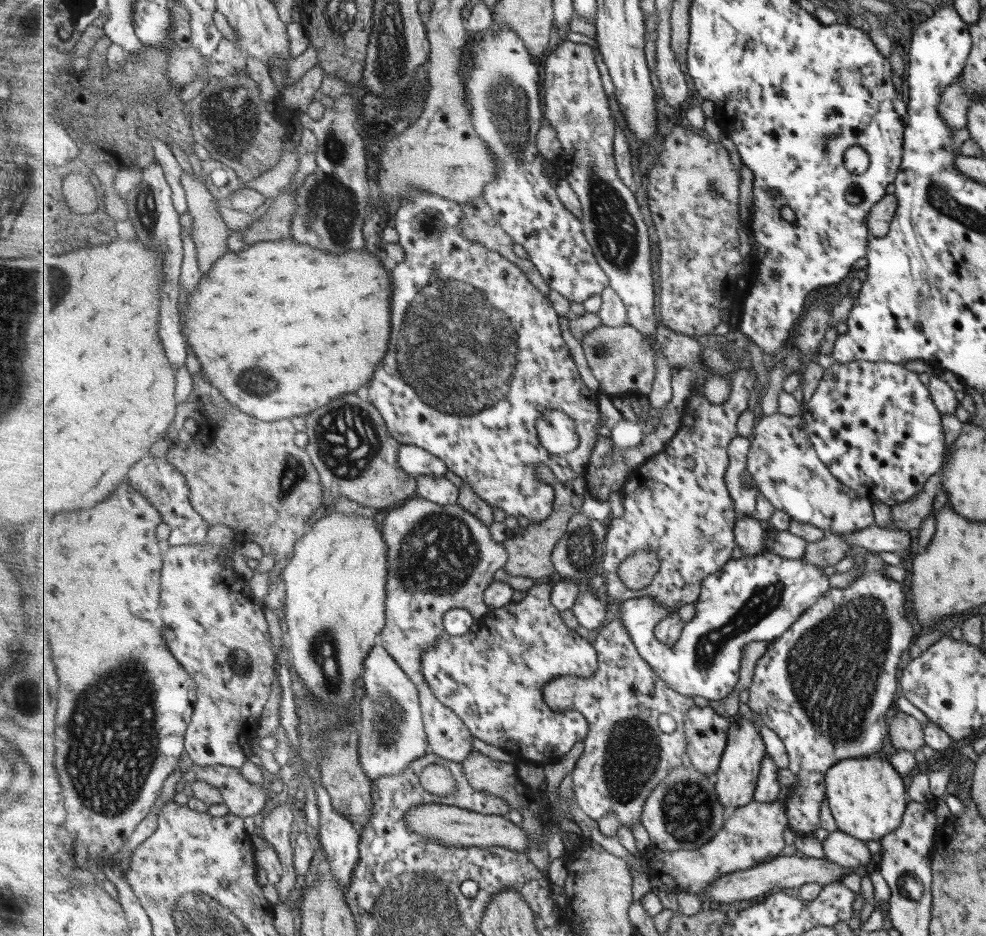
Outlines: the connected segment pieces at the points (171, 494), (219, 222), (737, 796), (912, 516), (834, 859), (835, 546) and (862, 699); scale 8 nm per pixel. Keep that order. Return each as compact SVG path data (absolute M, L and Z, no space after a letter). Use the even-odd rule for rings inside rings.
M148 454L132 468L127 481L160 510L161 516L164 517L163 523L170 528L167 546L197 546L207 542L210 528L208 522L203 520L203 516L191 506L191 498L189 498L191 490L187 486L184 473L176 470L166 458Z
M182 172L181 185L185 190L187 206L190 213L193 215L195 226L193 226L192 239L196 244L197 249L197 263L201 266L201 272L209 272L213 268L213 264L229 253L227 248L227 237L230 235L230 230L225 224L225 220L219 214L218 201L216 200L207 186L191 172Z
M740 715L734 717L729 732L728 748L725 750L720 770L714 776L717 795L721 804L725 804L725 808L728 809L729 815L737 808L743 808L754 801L761 767L764 766L765 750L765 742L757 728Z
M941 471L931 475L923 488L911 498L890 506L890 524L893 528L909 531L918 529L923 519L933 511L933 498L940 492Z
M835 830L821 841L824 858L828 862L861 871L869 864L871 855L864 841Z
M828 532L818 541L807 543L802 557L807 563L823 568L837 563L849 550L841 535Z
M865 553L862 556L864 558L863 572L861 572L859 578L851 580L845 588L827 589L813 604L809 605L801 613L801 617L797 619L797 622L793 623L793 626L785 634L770 642L767 650L756 662L754 677L749 686L748 706L761 717L766 727L780 737L790 758L788 768L798 778L795 786L790 788L791 793L789 793L785 808L788 811L790 826L801 835L813 835L813 832L820 826L821 802L824 802L826 798L824 780L827 771L831 770L835 764L845 760L845 758L870 757L882 748L883 738L888 734L888 727L885 726L884 715L891 706L893 694L895 694L895 670L897 670L901 652L907 648L912 637L913 630L909 620L907 620L907 616L905 616L907 607L905 608L905 593L903 588L901 588L898 582L887 578L887 576L883 576L881 569L883 569L883 563L885 562L877 554Z

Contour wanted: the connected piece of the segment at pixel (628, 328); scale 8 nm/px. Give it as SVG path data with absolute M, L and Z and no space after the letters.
M630 322L623 326L601 327L591 331L591 334L581 341L584 356L592 375L601 385L600 391L614 397L618 395L649 395L657 379L657 350L653 340Z

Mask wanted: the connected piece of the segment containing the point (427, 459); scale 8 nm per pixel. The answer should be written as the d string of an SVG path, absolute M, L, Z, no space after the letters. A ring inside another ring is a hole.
M400 444L399 464L413 476L445 476L448 466L428 450L415 445Z

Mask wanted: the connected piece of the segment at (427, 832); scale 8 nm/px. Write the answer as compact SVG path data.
M421 804L413 808L405 817L413 831L427 839L441 839L447 845L502 846L510 851L525 854L531 846L529 833L519 825L516 816L486 815L453 805Z

